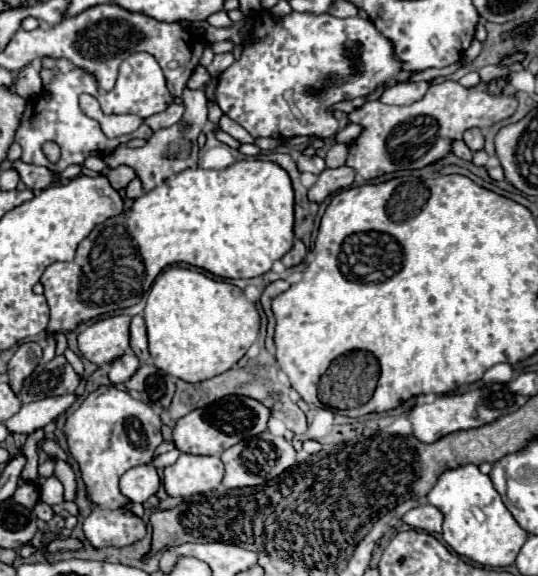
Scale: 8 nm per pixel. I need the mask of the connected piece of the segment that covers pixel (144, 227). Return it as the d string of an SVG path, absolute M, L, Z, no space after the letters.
M239 160L221 172L187 168L167 178L155 190L145 192L127 212L95 226L93 232L79 244L71 262L53 262L43 272L41 284L45 286L45 298L51 308L43 360L49 362L55 358L57 334L75 332L81 322L107 316L113 310L135 306L151 288L161 270L171 264L185 262L221 278L255 278L269 272L273 262L287 254L291 246L293 188L289 174L281 166L263 160Z

